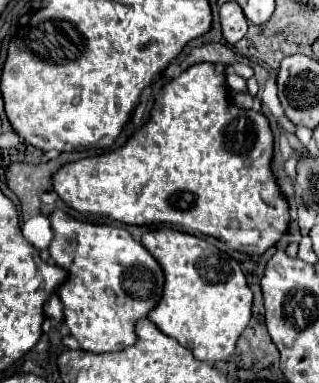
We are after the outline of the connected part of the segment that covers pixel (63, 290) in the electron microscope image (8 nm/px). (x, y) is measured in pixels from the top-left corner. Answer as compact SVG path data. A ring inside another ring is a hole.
M60 209L48 214L54 226L50 256L66 268L68 278L56 288L62 302L64 324L82 350L102 354L122 350L136 342L134 322L146 318L162 296L164 276L156 260L122 226L90 224L70 218Z

